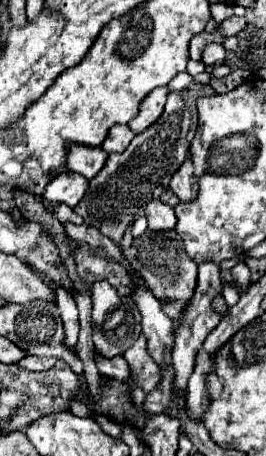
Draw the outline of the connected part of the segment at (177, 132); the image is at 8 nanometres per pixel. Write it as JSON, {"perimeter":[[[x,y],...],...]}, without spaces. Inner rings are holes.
{"perimeter":[[[192,83],[190,87],[184,89],[184,93],[180,91],[172,91],[168,95],[168,101],[166,101],[166,107],[164,107],[164,113],[160,115],[160,119],[156,123],[152,123],[146,131],[138,133],[132,143],[128,145],[126,151],[122,151],[120,155],[118,153],[110,153],[108,155],[108,161],[106,165],[102,167],[102,171],[90,181],[90,189],[88,189],[88,195],[84,195],[84,199],[74,207],[74,211],[78,215],[84,217],[84,221],[92,227],[96,227],[102,235],[110,237],[114,243],[120,243],[120,239],[124,237],[124,231],[128,229],[128,225],[134,221],[136,213],[140,209],[144,209],[150,201],[154,199],[160,199],[160,195],[164,191],[168,191],[168,183],[172,179],[172,175],[176,173],[176,169],[186,161],[188,157],[188,151],[190,151],[190,145],[192,145],[192,139],[196,135],[196,127],[198,127],[198,111],[196,111],[196,99],[204,97],[204,95],[216,95],[210,93],[208,89],[210,85],[200,85],[200,83]]]}

